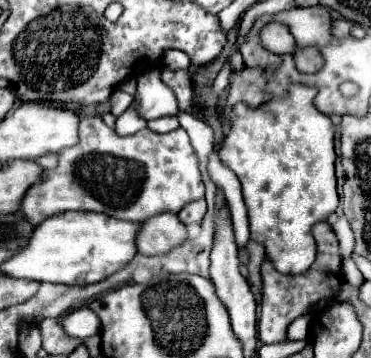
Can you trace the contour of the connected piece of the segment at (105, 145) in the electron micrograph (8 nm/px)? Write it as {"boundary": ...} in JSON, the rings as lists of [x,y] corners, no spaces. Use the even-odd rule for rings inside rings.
{"boundary":[[[94,115],[84,117],[80,121],[78,131],[80,131],[78,145],[60,151],[58,167],[54,171],[48,171],[40,183],[32,185],[32,189],[28,189],[22,201],[20,211],[32,225],[40,225],[40,221],[46,221],[48,217],[64,211],[96,211],[116,219],[146,221],[148,217],[160,215],[164,211],[178,213],[184,205],[204,199],[204,185],[202,179],[198,179],[200,173],[198,159],[184,129],[176,129],[166,135],[144,129],[138,131],[136,135],[120,137],[114,133],[114,129],[106,127],[98,115]]]}

